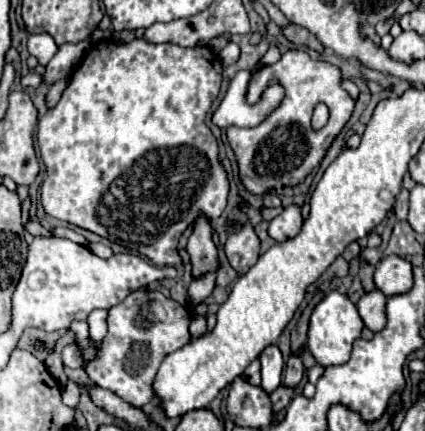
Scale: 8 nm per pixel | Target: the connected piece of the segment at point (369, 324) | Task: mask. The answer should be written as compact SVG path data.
M372 290L372 292L366 292L362 296L362 300L356 304L358 306L358 312L360 312L360 318L364 320L366 328L370 328L374 334L384 330L388 318L386 318L386 296L380 292L380 290Z

